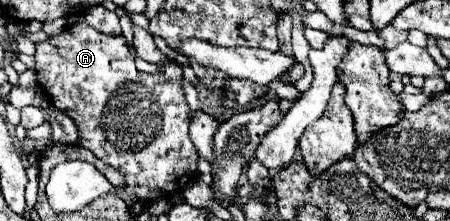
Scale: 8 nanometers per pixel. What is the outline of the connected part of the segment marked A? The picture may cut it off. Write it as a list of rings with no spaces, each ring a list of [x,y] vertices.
[[[77,22],[73,26],[67,26],[59,36],[53,36],[45,42],[37,42],[37,52],[35,52],[35,72],[37,72],[37,82],[39,86],[47,92],[51,104],[55,108],[61,108],[61,110],[67,110],[69,116],[73,118],[73,122],[77,124],[79,132],[81,132],[81,146],[83,148],[89,148],[99,160],[103,160],[105,164],[113,166],[115,170],[119,170],[127,180],[125,180],[125,186],[117,186],[115,188],[115,194],[125,198],[127,204],[129,204],[129,196],[137,196],[141,200],[155,200],[155,198],[163,198],[163,196],[169,196],[169,194],[175,194],[175,192],[181,192],[187,182],[191,182],[195,176],[197,176],[197,150],[193,146],[193,142],[189,140],[189,106],[185,102],[185,96],[183,96],[183,88],[181,88],[181,66],[177,62],[167,62],[161,70],[161,74],[143,74],[135,68],[135,62],[133,62],[133,54],[127,50],[127,40],[123,36],[105,36],[101,32],[97,32],[95,28],[91,28],[87,22]]]

